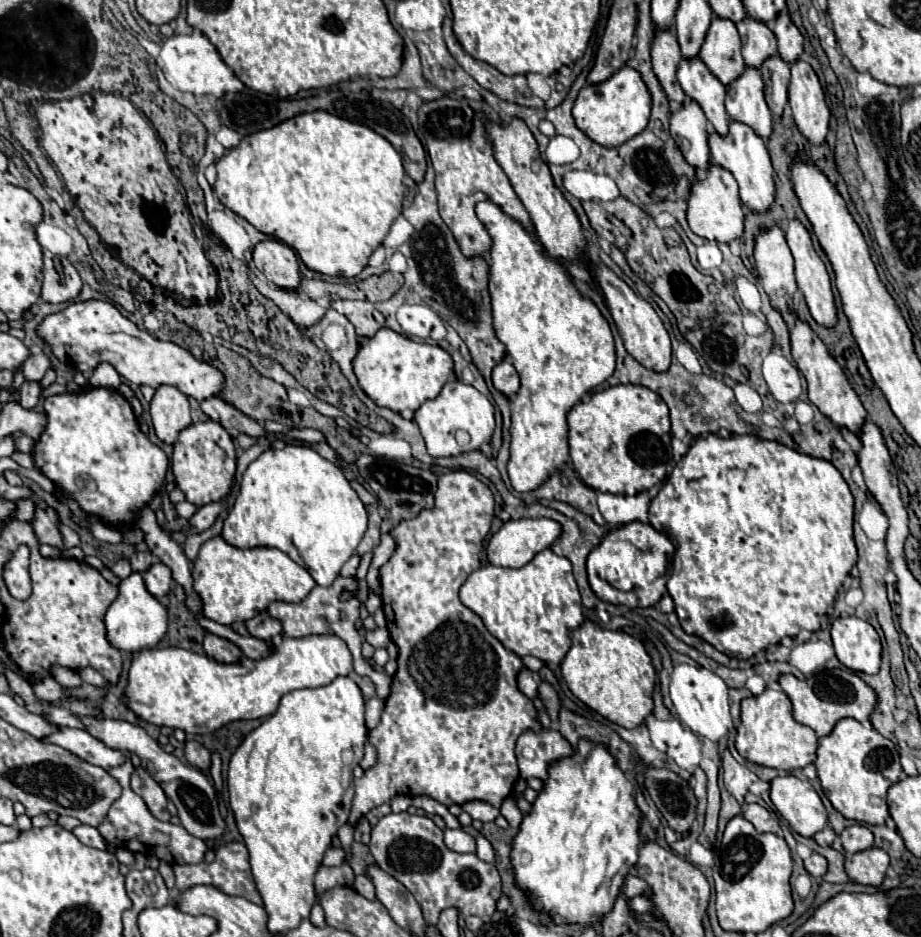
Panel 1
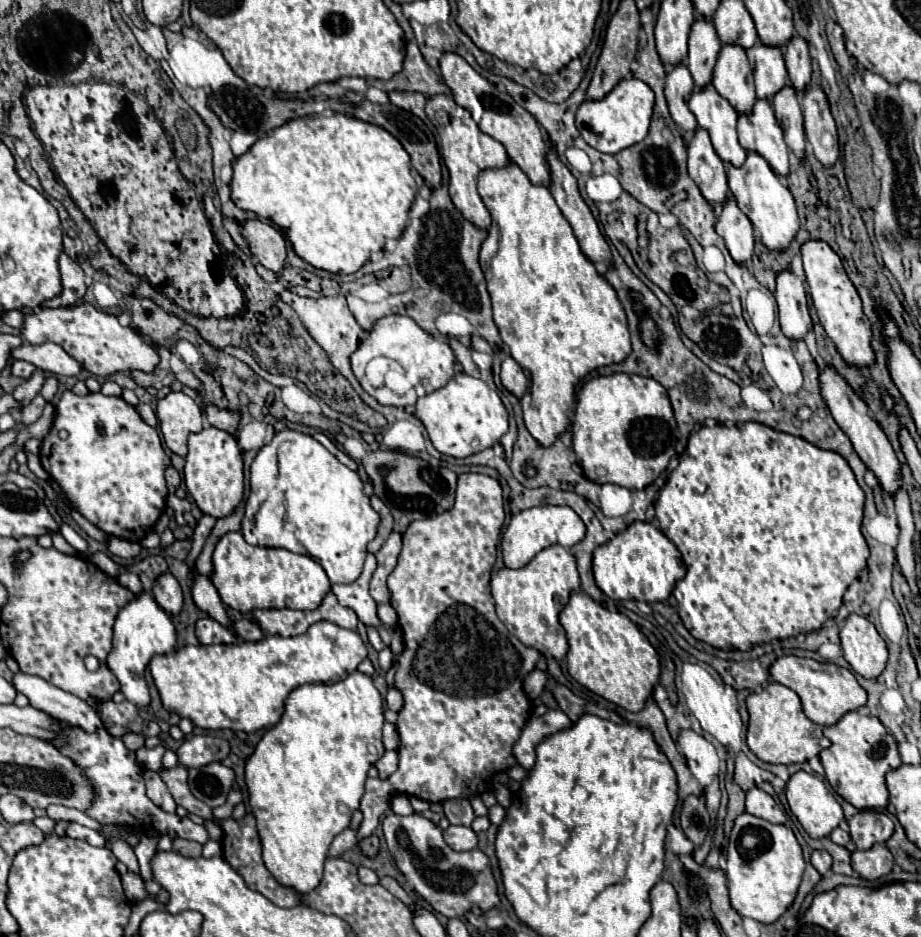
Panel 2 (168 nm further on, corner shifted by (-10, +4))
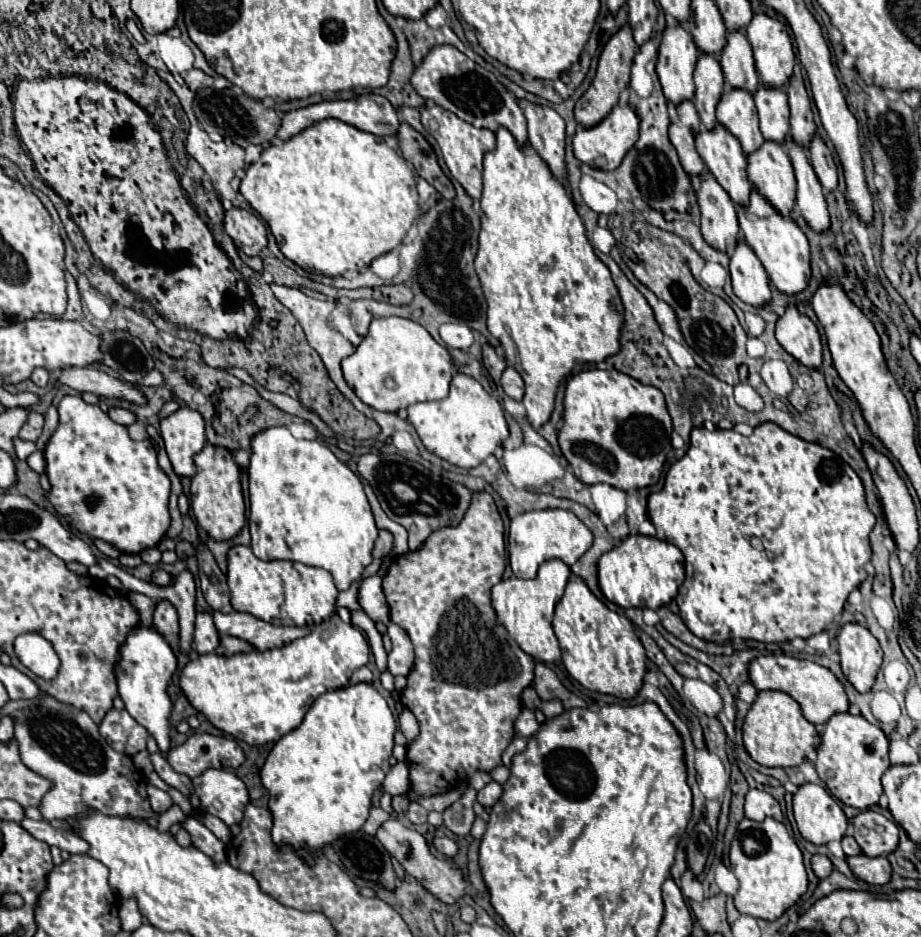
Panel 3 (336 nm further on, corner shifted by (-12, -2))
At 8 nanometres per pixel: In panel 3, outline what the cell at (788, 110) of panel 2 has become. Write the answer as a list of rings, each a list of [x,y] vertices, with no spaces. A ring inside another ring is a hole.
[[[788,136],[784,144],[788,148],[788,156],[792,160],[796,180],[798,180],[796,204],[798,204],[802,216],[806,218],[806,222],[814,230],[822,232],[822,230],[826,230],[830,226],[830,216],[828,216],[828,210],[826,210],[822,184],[818,182],[818,178],[814,174],[814,168],[810,166],[806,148],[798,146],[798,142],[794,142],[792,136]]]

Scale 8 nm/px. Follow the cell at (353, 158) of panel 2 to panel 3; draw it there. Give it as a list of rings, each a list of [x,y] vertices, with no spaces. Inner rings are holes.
[[[334,118],[322,120],[290,140],[268,146],[258,162],[246,168],[240,194],[270,226],[284,256],[306,272],[322,276],[342,276],[360,270],[380,254],[394,250],[420,214],[416,180],[408,162],[382,136]]]

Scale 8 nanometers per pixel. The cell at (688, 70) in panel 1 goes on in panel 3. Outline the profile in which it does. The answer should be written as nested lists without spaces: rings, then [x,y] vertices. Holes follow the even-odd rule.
[[[716,124],[714,130],[704,128],[696,134],[696,150],[730,198],[744,206],[748,202],[750,182],[746,176],[746,154],[742,154],[738,138]]]

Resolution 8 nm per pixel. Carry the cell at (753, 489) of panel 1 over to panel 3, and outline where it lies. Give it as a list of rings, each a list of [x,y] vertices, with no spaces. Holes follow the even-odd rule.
[[[766,422],[756,426],[752,436],[742,436],[736,430],[706,430],[706,428],[694,428],[692,430],[692,440],[688,452],[676,460],[668,474],[666,474],[666,484],[660,492],[654,492],[648,496],[648,516],[652,524],[656,526],[656,538],[666,540],[674,546],[678,546],[684,554],[684,566],[686,566],[686,580],[680,586],[680,592],[676,596],[676,604],[680,608],[680,618],[684,624],[694,632],[698,638],[724,644],[734,638],[742,640],[758,640],[758,642],[786,642],[796,636],[808,638],[812,634],[818,634],[828,628],[828,624],[842,612],[844,602],[848,594],[866,580],[866,562],[872,556],[870,544],[868,544],[868,534],[874,528],[874,514],[866,506],[864,498],[864,486],[858,478],[858,474],[834,452],[828,448],[822,448],[820,444],[806,442],[780,426]]]

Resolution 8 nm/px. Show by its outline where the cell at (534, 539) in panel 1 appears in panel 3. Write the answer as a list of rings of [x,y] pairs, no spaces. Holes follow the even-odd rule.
[[[532,510],[516,516],[508,530],[508,560],[514,576],[534,578],[544,560],[560,558],[572,566],[592,546],[590,530],[570,510]]]

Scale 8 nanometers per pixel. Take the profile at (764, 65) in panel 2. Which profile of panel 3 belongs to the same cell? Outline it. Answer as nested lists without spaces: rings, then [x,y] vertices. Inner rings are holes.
[[[764,82],[758,84],[754,92],[756,110],[760,116],[760,130],[766,140],[784,142],[784,138],[790,132],[790,110],[788,110],[788,96],[782,88],[772,86],[768,88]]]

